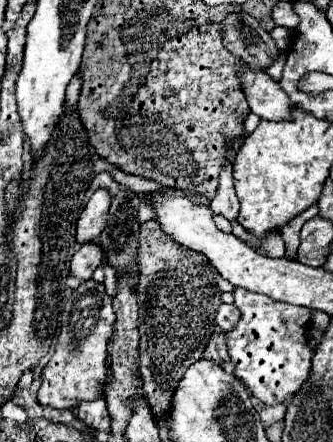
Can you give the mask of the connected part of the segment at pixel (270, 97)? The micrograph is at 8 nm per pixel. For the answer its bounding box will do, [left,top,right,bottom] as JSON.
[239,69,293,121]

